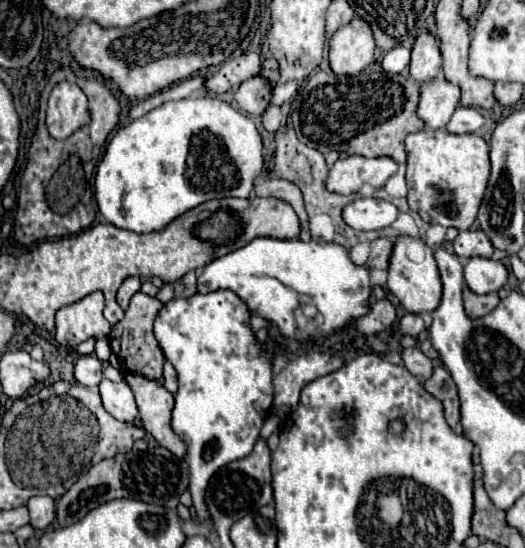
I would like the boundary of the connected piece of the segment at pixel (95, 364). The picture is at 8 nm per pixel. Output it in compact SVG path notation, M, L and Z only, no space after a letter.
M94 354L80 356L74 368L74 378L78 384L98 386L102 380L102 362Z

